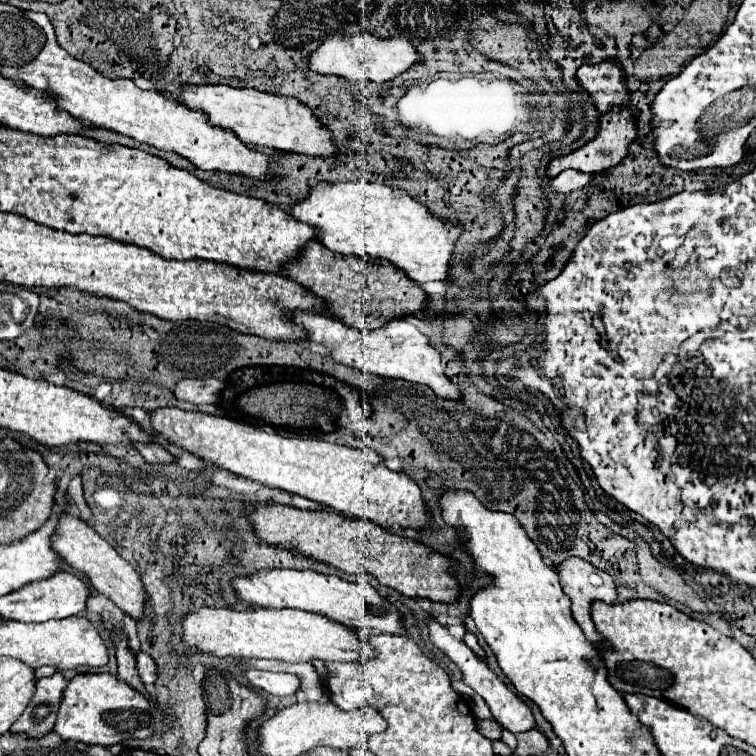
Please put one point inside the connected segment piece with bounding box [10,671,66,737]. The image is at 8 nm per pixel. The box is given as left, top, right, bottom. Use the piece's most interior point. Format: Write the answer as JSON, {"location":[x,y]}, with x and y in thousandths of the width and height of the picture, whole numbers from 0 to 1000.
{"location":[52,950]}

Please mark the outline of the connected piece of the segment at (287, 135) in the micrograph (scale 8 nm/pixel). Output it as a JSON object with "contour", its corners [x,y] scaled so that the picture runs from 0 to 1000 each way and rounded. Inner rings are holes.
{"contour":[[[302,112],[243,115],[238,128],[246,142],[270,147],[280,165],[302,168],[328,192],[418,208],[439,208],[447,202],[447,194],[439,187],[439,173],[423,163],[407,139],[389,128],[347,123],[339,118],[307,118]]]}

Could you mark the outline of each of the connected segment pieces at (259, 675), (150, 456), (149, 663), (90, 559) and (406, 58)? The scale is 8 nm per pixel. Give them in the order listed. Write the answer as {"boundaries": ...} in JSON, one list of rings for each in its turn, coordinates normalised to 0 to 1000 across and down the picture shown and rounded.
{"boundaries":[[[[325,888],[328,901],[333,903],[333,909],[341,909],[357,919],[392,919],[397,914],[397,896],[386,893],[386,890],[360,890],[360,888]]],[[[183,586],[177,594],[183,594],[183,599],[185,599],[196,612],[225,612],[233,608],[224,598],[222,602],[217,602],[217,594],[214,594],[214,591],[206,591],[204,586]]],[[[185,861],[180,866],[180,872],[183,872],[183,890],[185,890],[188,903],[190,906],[204,906],[204,901],[209,898],[209,882],[206,882],[204,872],[190,861]]],[[[82,681],[79,692],[77,692],[77,702],[69,710],[71,716],[71,726],[77,729],[77,734],[82,734],[82,739],[108,755],[122,774],[130,779],[130,784],[140,787],[148,792],[148,798],[161,806],[167,813],[172,813],[180,824],[185,824],[188,813],[190,813],[190,795],[193,795],[193,776],[183,761],[183,755],[177,750],[172,750],[172,745],[167,745],[151,724],[146,724],[143,716],[138,716],[119,694],[114,694],[108,687],[103,687],[101,681]]],[[[471,44],[466,49],[452,49],[452,54],[429,54],[418,67],[413,67],[407,91],[421,99],[444,99],[460,110],[492,107],[511,110],[524,99],[540,94],[558,81],[550,62],[534,49],[500,49],[492,44]]]]}

